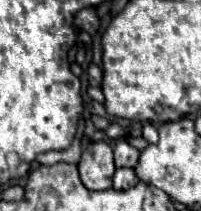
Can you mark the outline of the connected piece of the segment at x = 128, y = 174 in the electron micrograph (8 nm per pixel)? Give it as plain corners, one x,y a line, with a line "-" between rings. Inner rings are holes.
118,168
114,174
114,190
128,190
128,188
136,186
136,182
138,182
138,178
132,168

